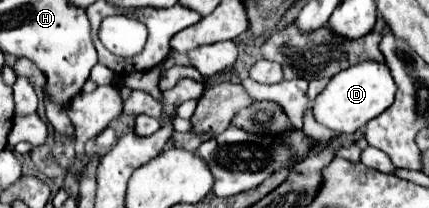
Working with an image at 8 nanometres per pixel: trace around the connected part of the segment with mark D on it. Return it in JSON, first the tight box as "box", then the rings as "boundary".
{"box":[313,61,397,133],"boundary":[[[361,61],[349,69],[339,71],[313,103],[313,115],[325,127],[337,133],[353,133],[367,125],[373,117],[381,115],[395,101],[397,85],[383,61]]]}

